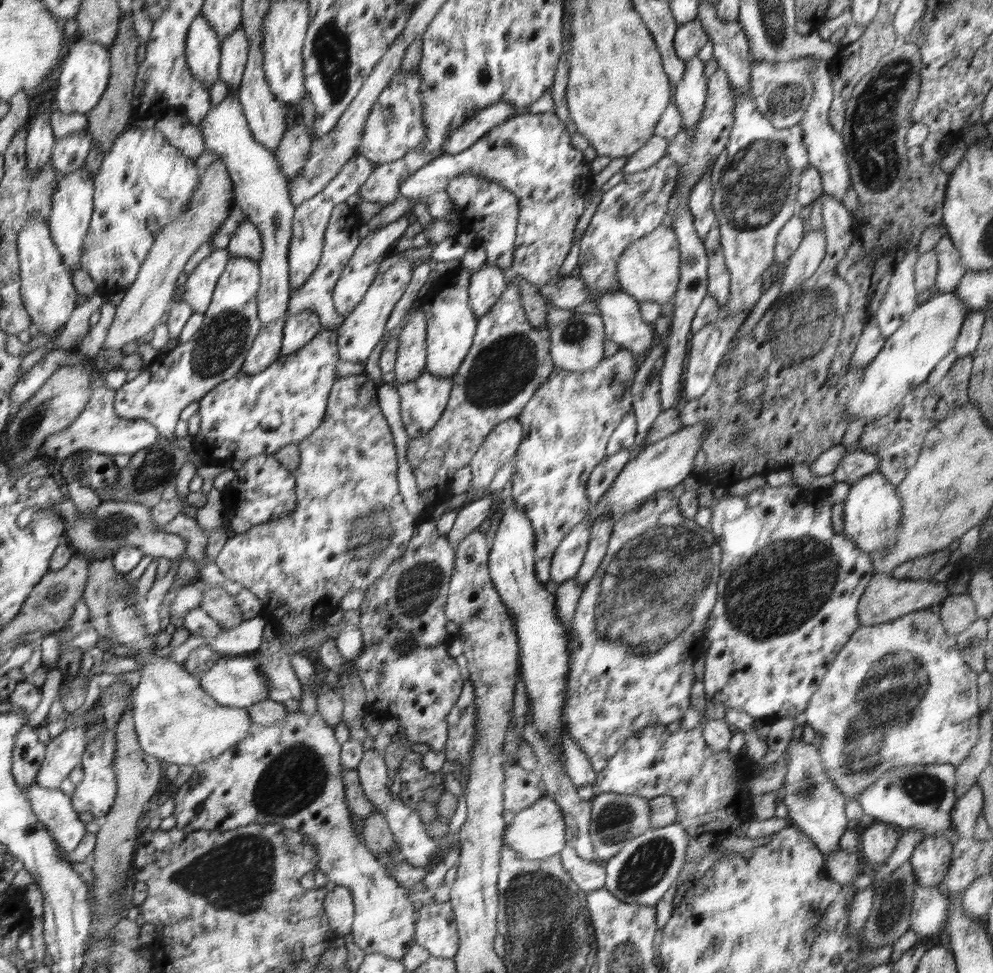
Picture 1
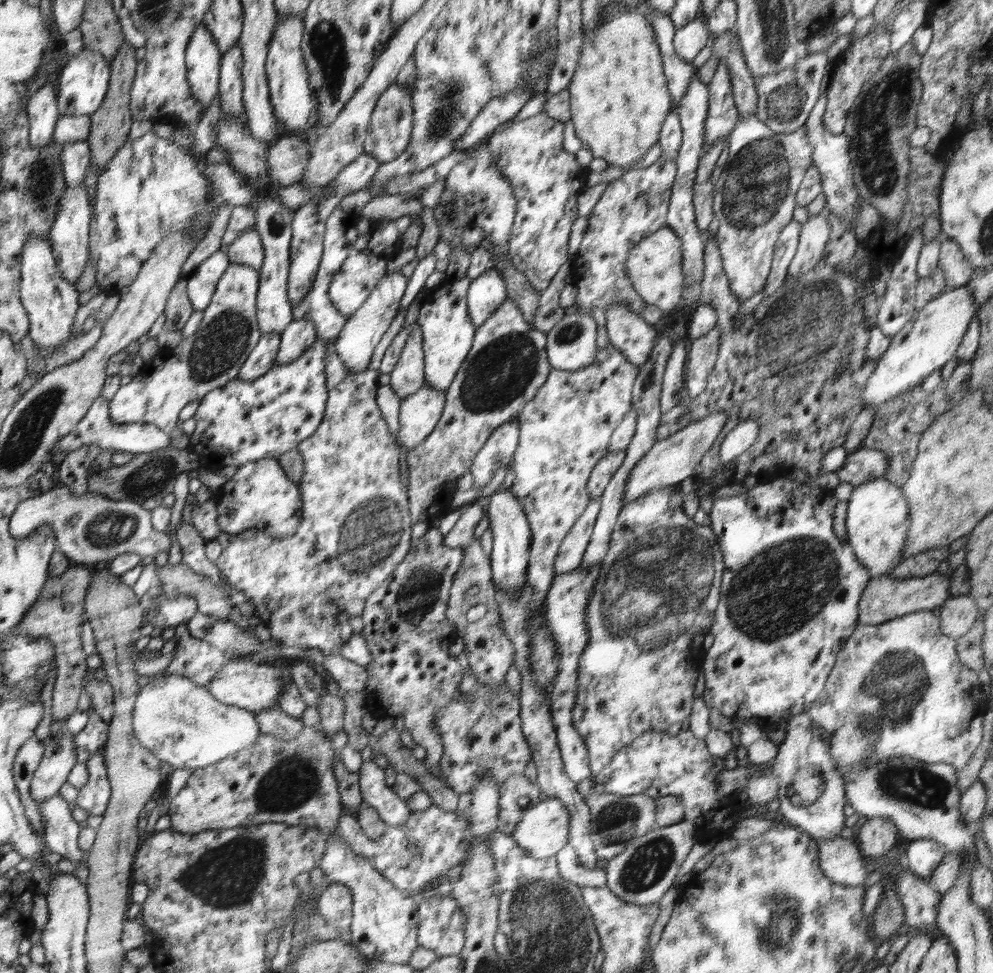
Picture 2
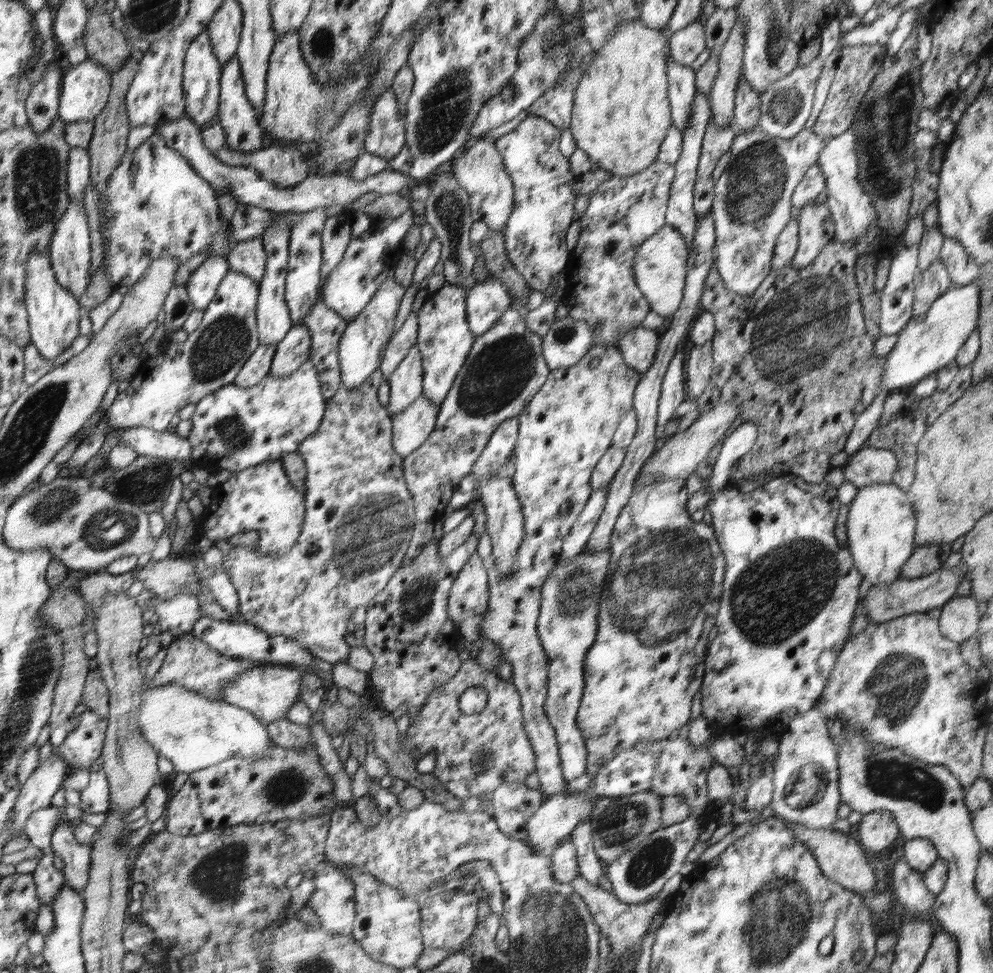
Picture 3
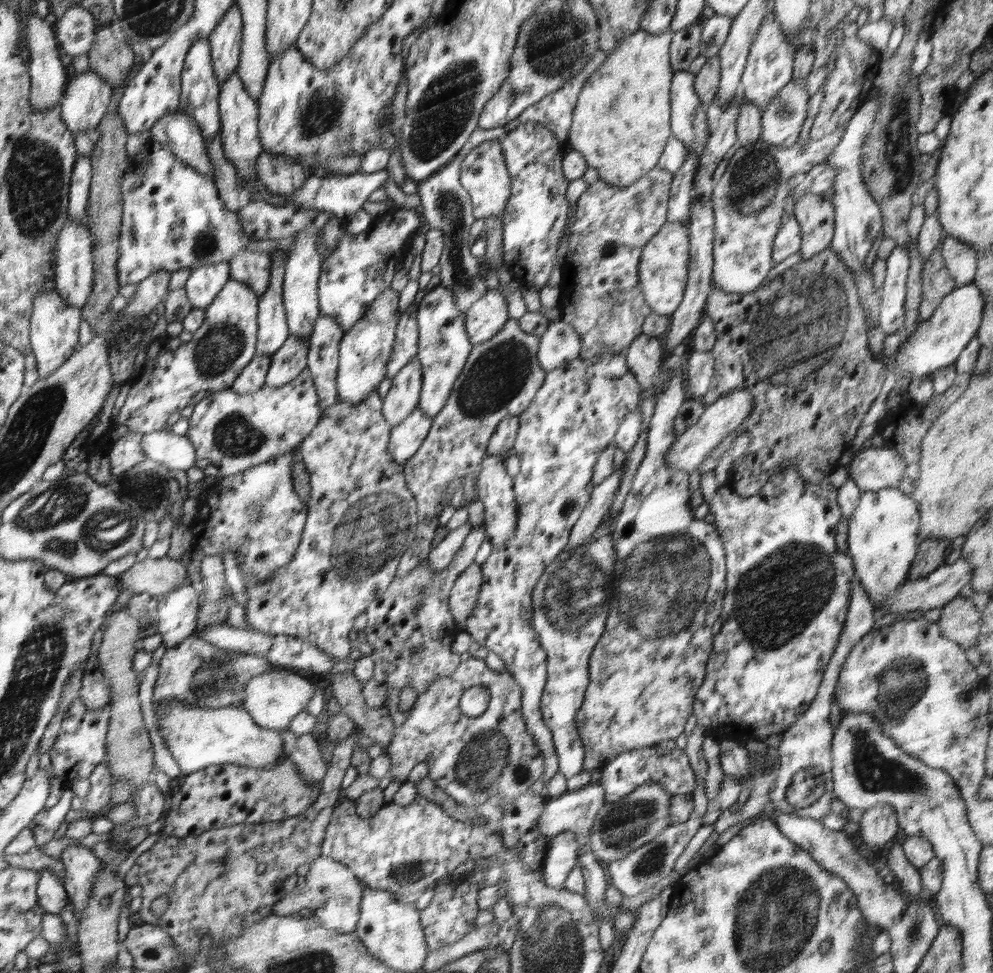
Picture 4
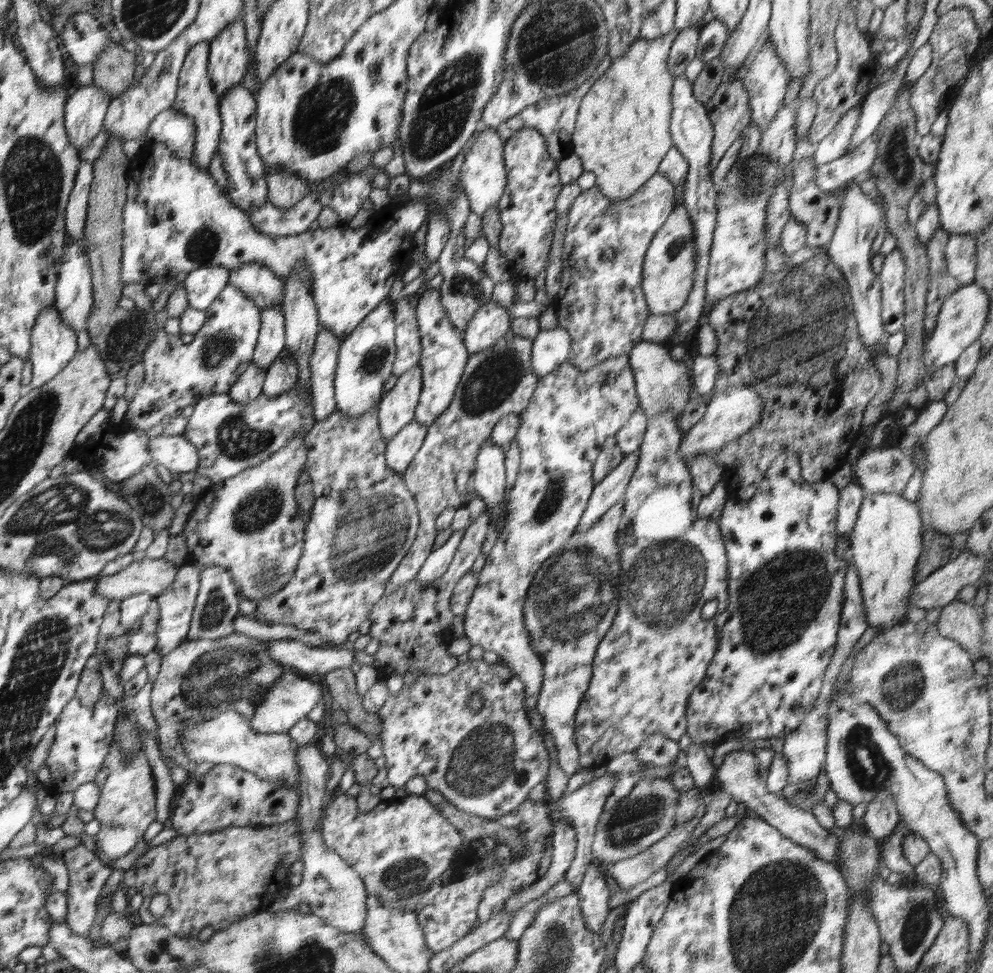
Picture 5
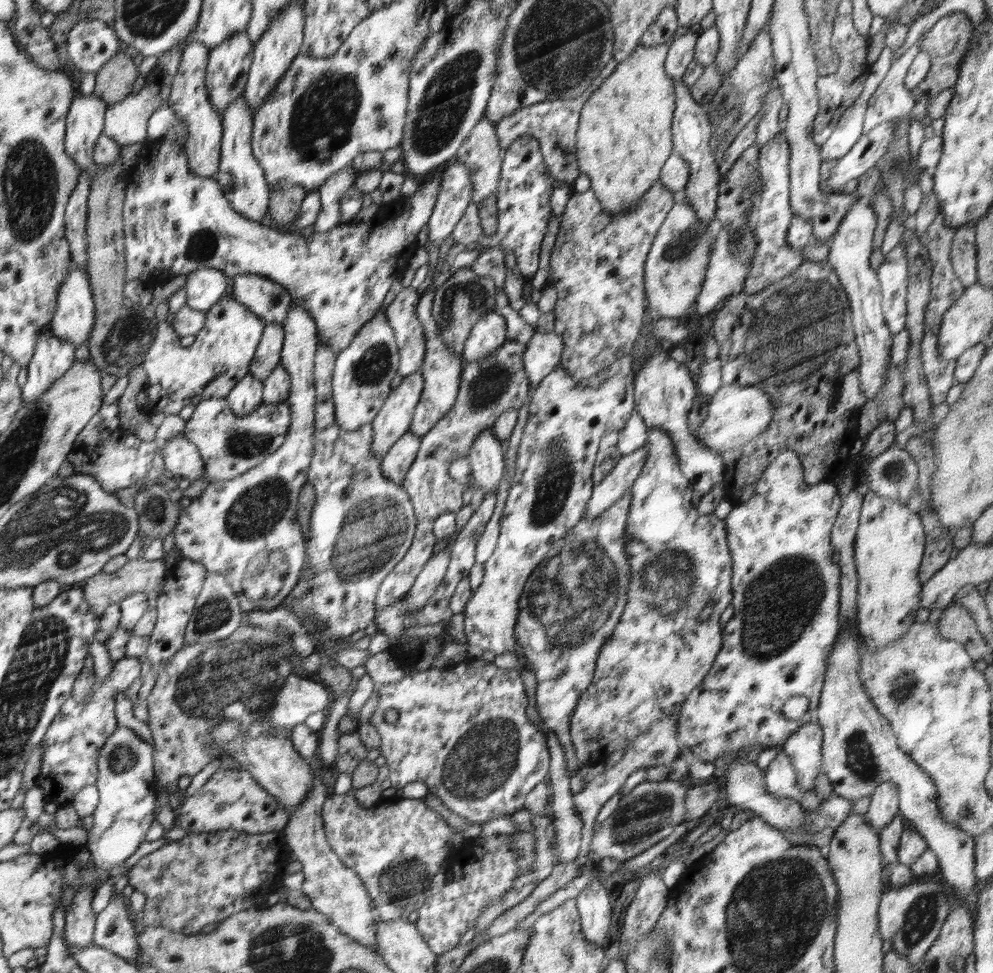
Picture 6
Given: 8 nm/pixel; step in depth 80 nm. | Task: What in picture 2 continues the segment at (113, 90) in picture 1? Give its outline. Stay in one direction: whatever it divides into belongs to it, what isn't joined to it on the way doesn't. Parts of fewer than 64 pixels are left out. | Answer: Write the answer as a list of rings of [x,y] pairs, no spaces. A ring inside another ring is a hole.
[[[128,41],[123,42],[118,54],[112,62],[112,79],[109,81],[109,90],[106,93],[105,101],[102,102],[101,108],[97,113],[90,116],[90,133],[87,139],[90,148],[90,161],[92,167],[98,171],[98,174],[104,173],[106,167],[109,166],[108,160],[114,159],[114,155],[125,146],[128,132],[130,132],[131,96],[130,88],[133,88],[134,72],[136,70],[136,58],[134,58],[134,48],[128,44]]]

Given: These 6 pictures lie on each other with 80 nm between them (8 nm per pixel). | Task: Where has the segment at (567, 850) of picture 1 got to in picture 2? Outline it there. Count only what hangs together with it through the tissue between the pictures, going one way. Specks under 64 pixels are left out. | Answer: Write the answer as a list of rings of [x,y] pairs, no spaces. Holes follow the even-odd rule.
[[[570,844],[564,845],[555,857],[560,876],[580,887],[598,887],[601,891],[605,890],[607,876],[603,864],[596,869],[586,869]]]

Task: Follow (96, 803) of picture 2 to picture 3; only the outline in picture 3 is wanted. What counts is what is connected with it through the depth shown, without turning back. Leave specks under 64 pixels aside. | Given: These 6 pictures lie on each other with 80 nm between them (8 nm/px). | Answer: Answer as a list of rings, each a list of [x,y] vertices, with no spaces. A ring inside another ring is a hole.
[[[101,760],[87,770],[89,772],[88,786],[82,791],[79,807],[83,812],[98,814],[107,812],[111,805],[111,789],[107,774],[104,772]]]

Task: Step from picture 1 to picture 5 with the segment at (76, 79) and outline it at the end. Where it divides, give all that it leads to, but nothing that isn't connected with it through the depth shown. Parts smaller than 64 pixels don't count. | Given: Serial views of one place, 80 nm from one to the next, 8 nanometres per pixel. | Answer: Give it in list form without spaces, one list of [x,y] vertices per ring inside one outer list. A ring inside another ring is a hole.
[[[76,84],[76,91],[66,100],[65,127],[68,128],[70,142],[80,151],[94,141],[94,137],[104,127],[105,116],[109,112],[112,99],[109,92],[95,86]]]

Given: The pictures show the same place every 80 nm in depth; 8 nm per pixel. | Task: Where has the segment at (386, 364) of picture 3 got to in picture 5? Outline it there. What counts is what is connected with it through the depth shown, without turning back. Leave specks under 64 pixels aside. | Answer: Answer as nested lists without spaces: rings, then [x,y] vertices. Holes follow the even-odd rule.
[[[410,295],[394,302],[396,308],[396,345],[397,360],[394,364],[393,375],[400,376],[409,372],[419,364],[421,357],[421,336],[416,320],[419,297]]]

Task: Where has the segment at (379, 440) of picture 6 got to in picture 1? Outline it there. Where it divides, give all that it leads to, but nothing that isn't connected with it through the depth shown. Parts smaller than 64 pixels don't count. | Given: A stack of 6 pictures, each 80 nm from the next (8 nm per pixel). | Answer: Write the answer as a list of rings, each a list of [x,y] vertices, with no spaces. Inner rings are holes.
[[[419,307],[398,335],[400,349],[397,353],[393,384],[410,383],[411,380],[417,380],[421,372],[425,370],[426,335],[426,319]]]

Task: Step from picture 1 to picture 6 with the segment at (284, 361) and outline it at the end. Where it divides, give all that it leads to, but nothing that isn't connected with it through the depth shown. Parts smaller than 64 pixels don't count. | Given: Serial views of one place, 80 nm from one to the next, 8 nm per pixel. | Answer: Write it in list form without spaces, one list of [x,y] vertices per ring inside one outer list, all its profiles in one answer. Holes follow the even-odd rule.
[[[209,398],[195,406],[182,435],[200,448],[205,461],[205,480],[213,483],[232,480],[260,465],[269,454],[281,448],[290,428],[292,409],[287,401],[276,406],[264,402],[248,416],[241,416],[234,413],[226,398]]]

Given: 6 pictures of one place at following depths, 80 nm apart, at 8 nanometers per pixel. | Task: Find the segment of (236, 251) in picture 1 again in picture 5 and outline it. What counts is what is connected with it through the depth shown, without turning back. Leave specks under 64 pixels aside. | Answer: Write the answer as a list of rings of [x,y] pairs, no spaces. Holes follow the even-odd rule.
[[[247,262],[237,266],[229,277],[229,284],[237,286],[262,311],[285,300],[285,282],[261,262]]]

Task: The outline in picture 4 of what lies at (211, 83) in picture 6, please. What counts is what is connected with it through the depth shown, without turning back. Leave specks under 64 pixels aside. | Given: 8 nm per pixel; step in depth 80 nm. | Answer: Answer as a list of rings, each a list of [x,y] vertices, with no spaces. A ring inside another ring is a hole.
[[[234,4],[208,38],[212,44],[212,63],[220,86],[239,69],[243,36],[244,18],[241,7]]]

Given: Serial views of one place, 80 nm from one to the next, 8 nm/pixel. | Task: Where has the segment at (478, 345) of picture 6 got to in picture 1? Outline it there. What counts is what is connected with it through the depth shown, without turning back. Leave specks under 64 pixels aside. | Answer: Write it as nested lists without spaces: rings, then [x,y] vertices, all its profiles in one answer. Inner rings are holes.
[[[485,263],[472,273],[469,284],[469,305],[480,320],[507,289],[506,274],[500,267]]]

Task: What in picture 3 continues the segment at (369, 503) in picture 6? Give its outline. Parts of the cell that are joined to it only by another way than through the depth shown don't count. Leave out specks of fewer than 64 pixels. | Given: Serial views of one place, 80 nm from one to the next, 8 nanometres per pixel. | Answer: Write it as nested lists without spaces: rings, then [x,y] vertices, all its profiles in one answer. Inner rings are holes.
[[[380,370],[367,379],[366,383],[360,389],[352,389],[348,391],[346,387],[340,386],[336,395],[329,399],[327,409],[325,410],[325,418],[321,422],[320,428],[305,438],[305,442],[298,448],[298,453],[304,459],[307,475],[305,478],[305,522],[300,536],[297,538],[296,544],[286,554],[279,554],[277,558],[259,552],[257,548],[248,548],[246,546],[232,547],[228,552],[228,556],[224,556],[223,570],[229,574],[230,582],[234,586],[239,597],[239,612],[241,620],[249,623],[260,631],[266,632],[268,636],[286,636],[300,641],[304,648],[307,648],[314,657],[318,657],[328,663],[338,663],[338,661],[346,660],[350,654],[350,646],[346,643],[347,625],[352,617],[352,613],[360,606],[368,607],[368,604],[376,599],[378,593],[382,591],[394,574],[401,567],[402,559],[408,552],[409,542],[413,537],[413,526],[415,523],[414,503],[412,493],[408,489],[408,484],[404,477],[404,459],[393,448],[393,421],[389,417],[386,410],[379,401],[378,388],[385,382]]]

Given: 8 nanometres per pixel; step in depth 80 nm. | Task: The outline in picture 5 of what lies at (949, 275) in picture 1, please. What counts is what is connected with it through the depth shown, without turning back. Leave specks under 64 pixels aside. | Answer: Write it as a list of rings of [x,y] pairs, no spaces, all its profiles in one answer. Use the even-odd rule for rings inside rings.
[[[952,233],[944,249],[948,272],[963,286],[975,282],[977,269],[975,238]]]

